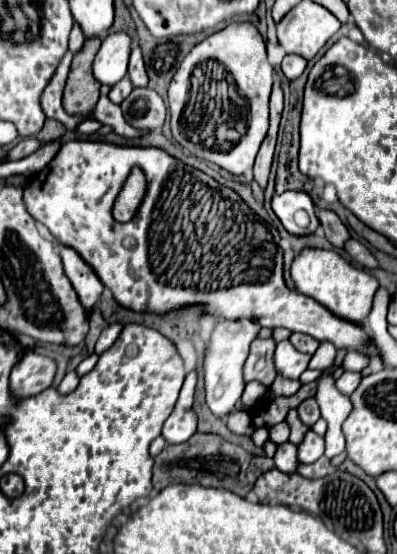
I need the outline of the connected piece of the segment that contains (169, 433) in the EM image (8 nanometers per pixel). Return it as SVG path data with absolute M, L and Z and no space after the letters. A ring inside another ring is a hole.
M196 371L188 373L188 375L186 375L186 381L184 381L184 385L182 385L180 397L178 397L178 401L176 401L176 407L174 407L172 415L166 419L164 429L162 429L162 437L164 437L168 443L184 443L184 441L188 441L188 439L196 433L198 419L196 419L196 413L194 413L194 409L192 409L196 383L198 383Z

